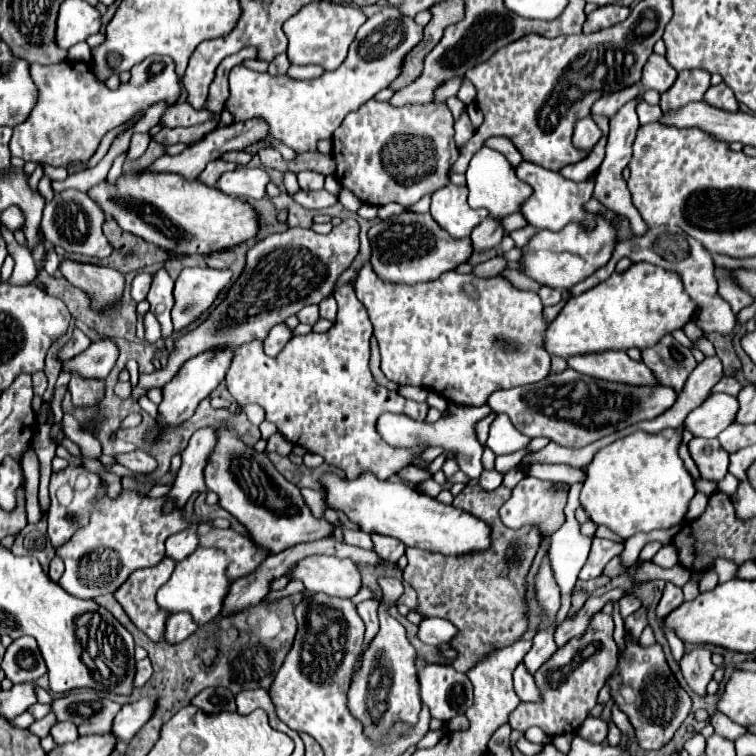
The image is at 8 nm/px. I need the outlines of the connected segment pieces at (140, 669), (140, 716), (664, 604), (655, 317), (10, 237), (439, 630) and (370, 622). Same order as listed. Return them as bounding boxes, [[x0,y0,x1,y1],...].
[[134,660,152,688],[112,698,154,742],[656,582,684,618],[542,262,694,360],[2,228,36,286],[418,618,458,646],[356,598,380,648]]

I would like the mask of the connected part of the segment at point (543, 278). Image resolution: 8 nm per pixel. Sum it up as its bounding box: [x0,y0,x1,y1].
[520,216,616,290]

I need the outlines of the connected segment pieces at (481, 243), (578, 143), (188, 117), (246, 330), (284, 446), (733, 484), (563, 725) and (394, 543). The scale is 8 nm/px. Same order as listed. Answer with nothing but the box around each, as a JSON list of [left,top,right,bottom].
[[470,218,504,252],[572,116,602,152],[160,102,212,128],[132,218,358,402],[265,432,293,456],[718,472,738,496],[510,614,618,736],[370,532,406,562]]

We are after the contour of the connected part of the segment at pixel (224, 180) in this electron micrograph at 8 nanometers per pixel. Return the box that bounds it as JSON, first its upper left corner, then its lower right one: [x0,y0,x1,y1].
[216,168,268,198]

